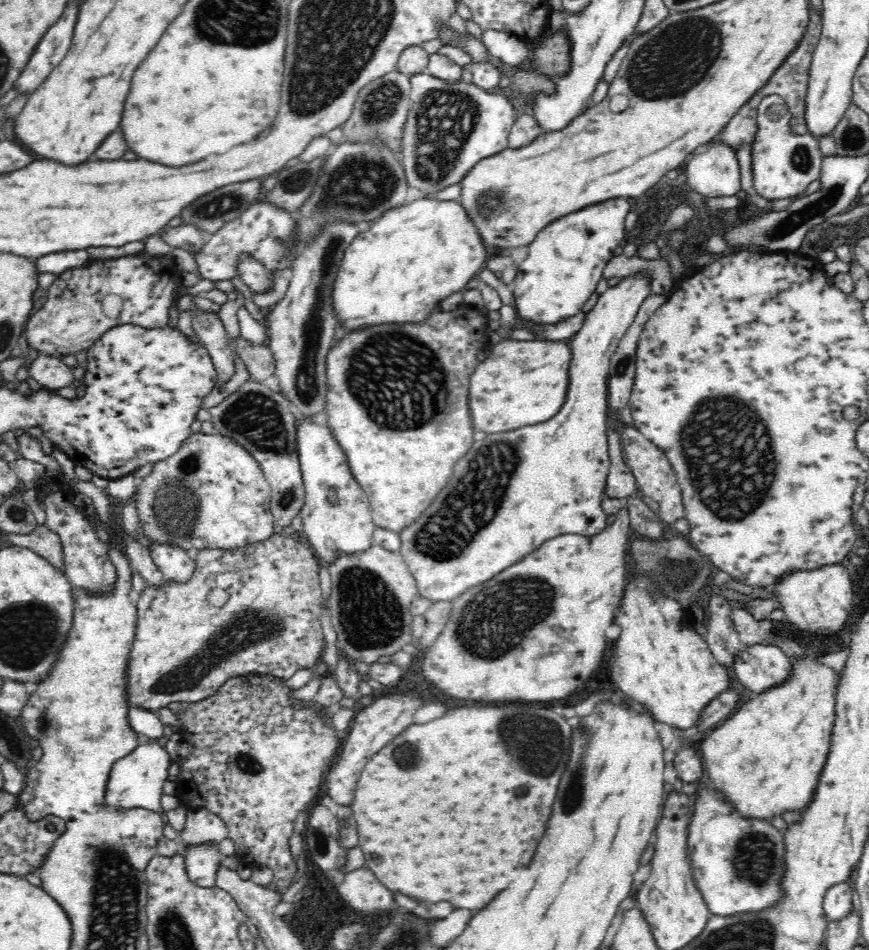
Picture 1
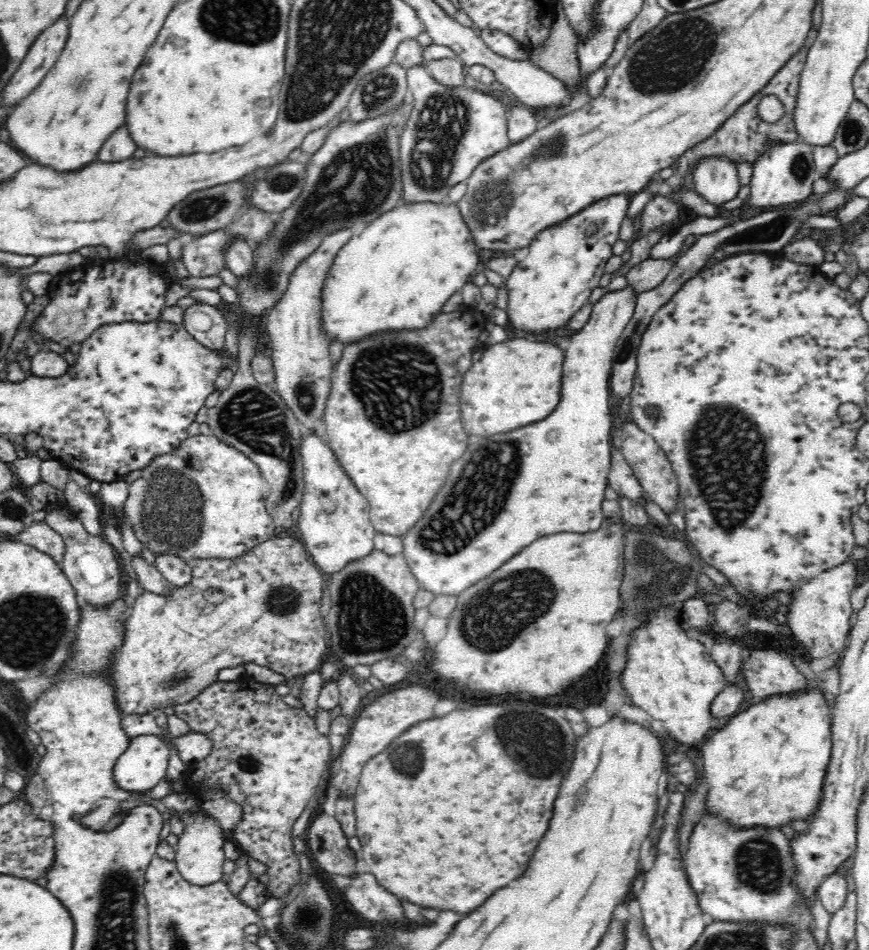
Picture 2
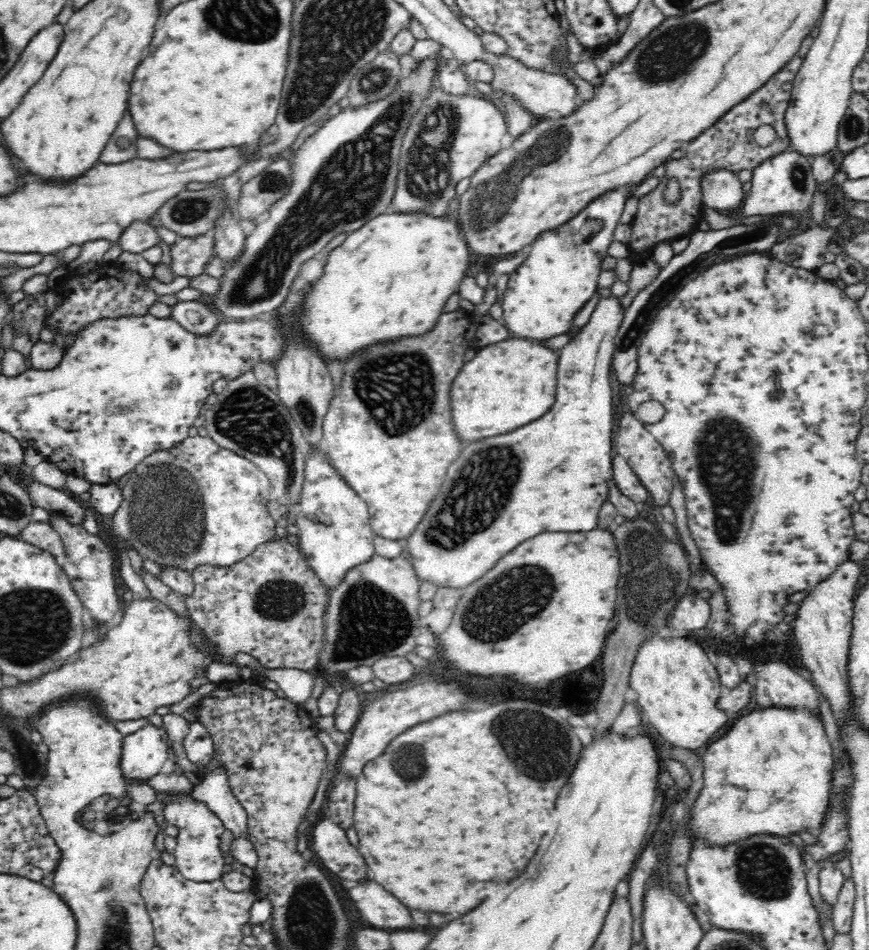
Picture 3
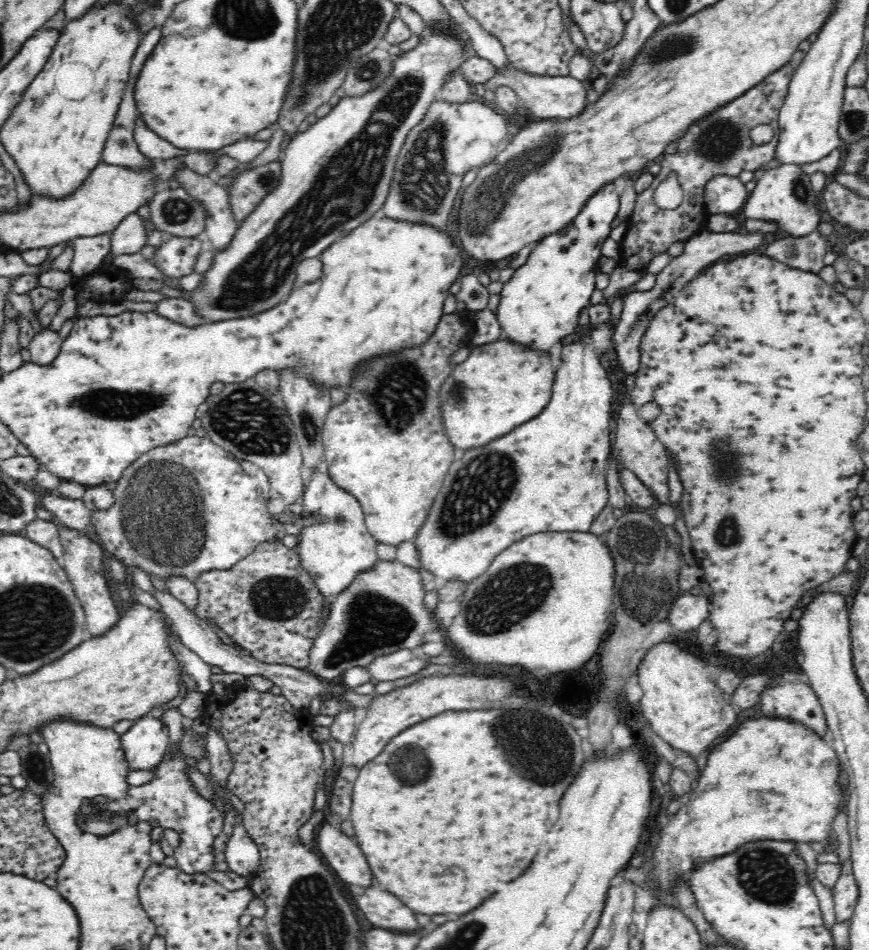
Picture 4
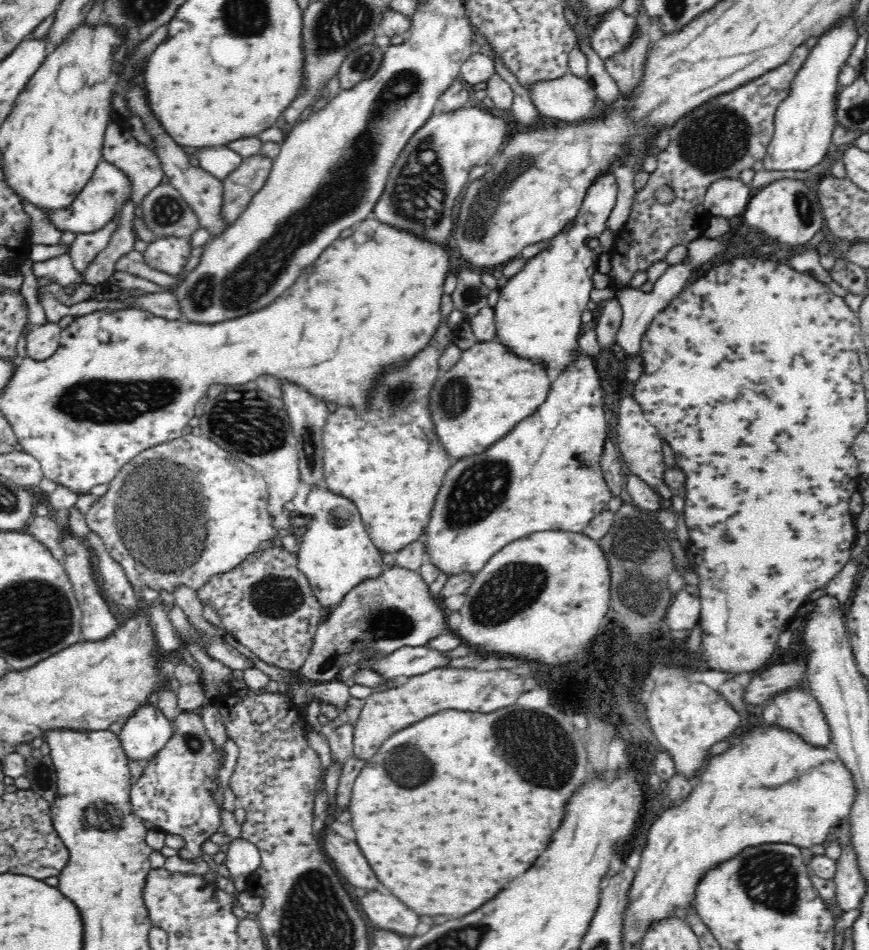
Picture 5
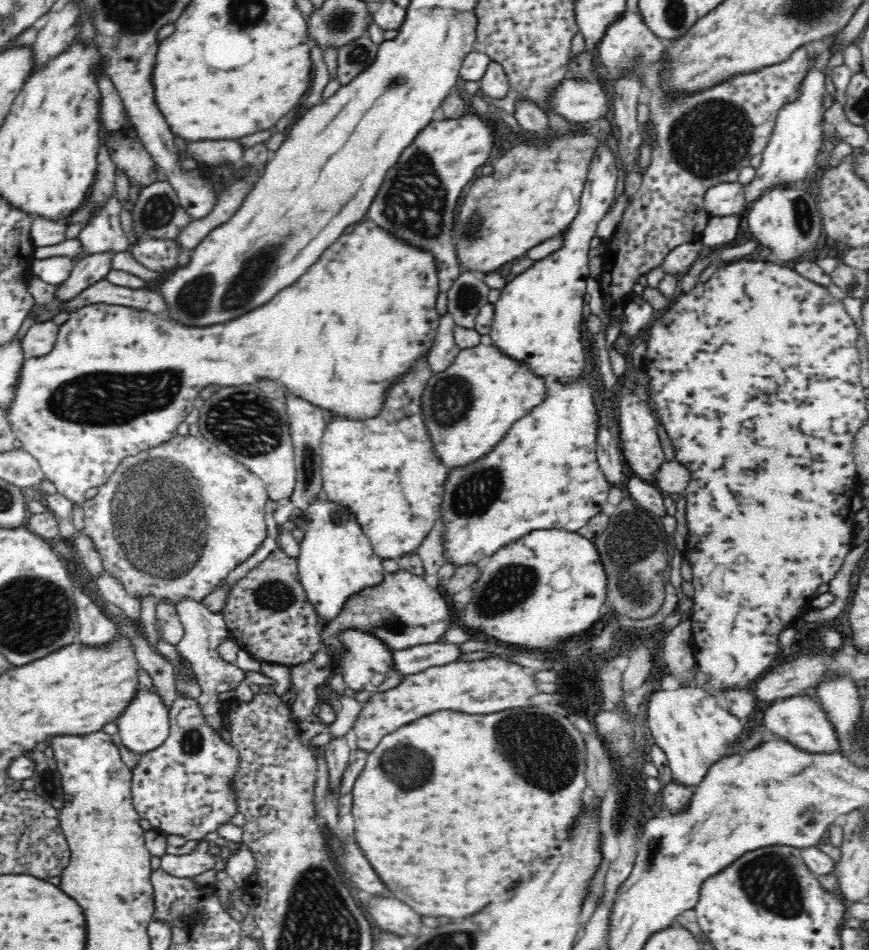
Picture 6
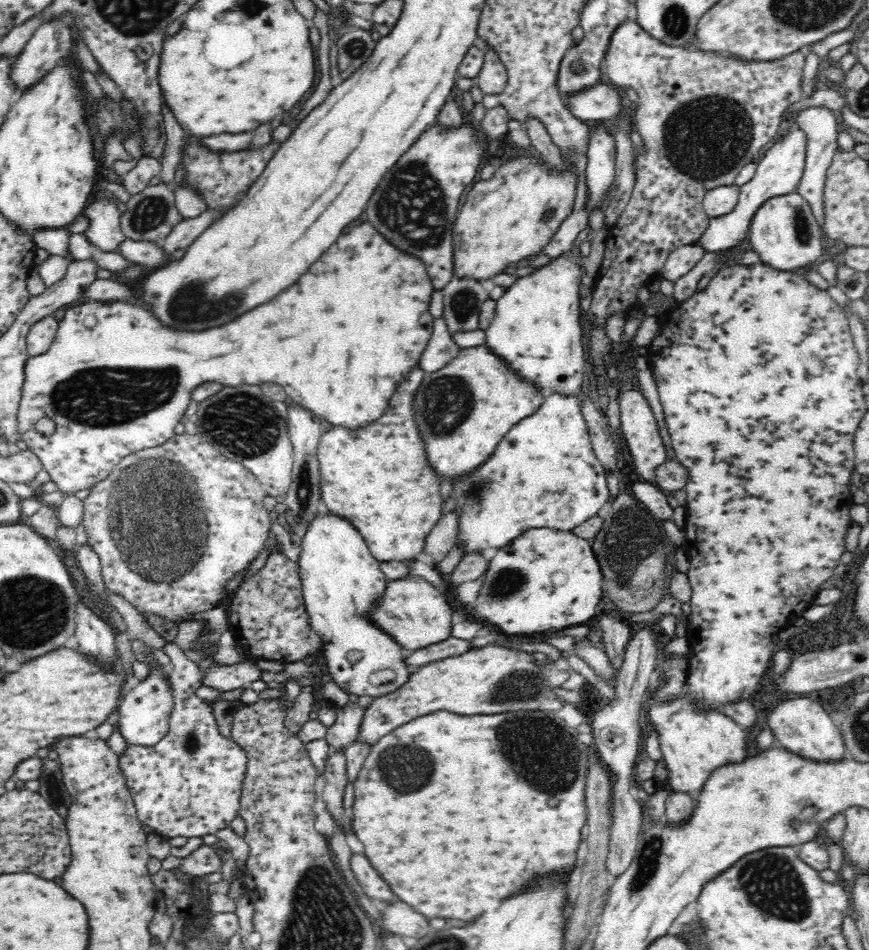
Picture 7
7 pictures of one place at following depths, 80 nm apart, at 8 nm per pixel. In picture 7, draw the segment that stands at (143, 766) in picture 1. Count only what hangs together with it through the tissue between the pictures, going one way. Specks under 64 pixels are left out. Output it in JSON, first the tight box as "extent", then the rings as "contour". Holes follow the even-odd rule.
{"extent":[116,663,174,746],"contour":[[[148,663],[148,674],[146,678],[137,681],[129,690],[122,694],[116,710],[118,715],[118,730],[127,743],[134,743],[142,746],[156,744],[165,734],[169,727],[169,719],[174,710],[174,695],[172,694],[172,683],[165,674],[163,665]]]}

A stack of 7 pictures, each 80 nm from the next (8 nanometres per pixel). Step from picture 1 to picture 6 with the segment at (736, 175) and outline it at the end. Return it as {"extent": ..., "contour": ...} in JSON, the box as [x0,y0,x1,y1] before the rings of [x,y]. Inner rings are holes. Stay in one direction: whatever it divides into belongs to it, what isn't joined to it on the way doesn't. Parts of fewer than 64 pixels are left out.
{"extent":[705,183,743,217],"contour":[[[720,183],[706,191],[705,211],[712,217],[728,216],[741,211],[743,205],[743,184]]]}

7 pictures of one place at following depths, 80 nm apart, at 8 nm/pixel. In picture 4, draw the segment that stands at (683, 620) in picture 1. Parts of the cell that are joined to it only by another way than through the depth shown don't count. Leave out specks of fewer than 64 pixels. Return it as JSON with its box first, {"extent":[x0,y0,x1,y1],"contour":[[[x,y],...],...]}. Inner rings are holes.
{"extent":[637,642,738,760],"contour":[[[662,642],[648,650],[637,668],[643,691],[639,705],[649,727],[668,746],[696,760],[710,744],[728,734],[738,724],[736,707],[711,679],[713,669],[696,652],[674,642]]]}

